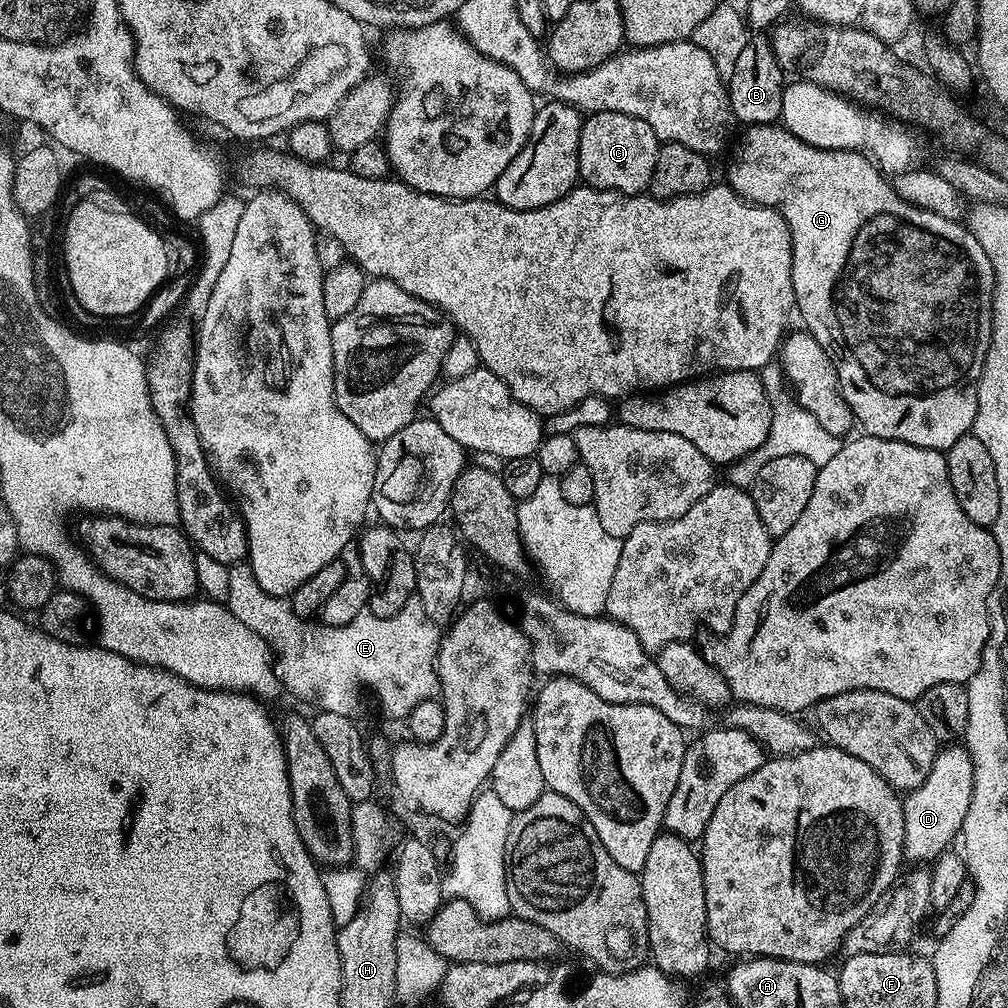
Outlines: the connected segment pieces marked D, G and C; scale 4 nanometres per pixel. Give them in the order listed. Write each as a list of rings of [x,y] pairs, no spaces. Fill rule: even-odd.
[[[944,746],[937,751],[934,758],[934,766],[930,766],[930,774],[926,774],[926,782],[922,782],[922,786],[918,786],[914,791],[907,793],[903,797],[902,803],[904,806],[904,859],[905,861],[915,862],[917,865],[924,866],[929,862],[937,860],[943,852],[949,851],[953,847],[952,839],[955,841],[960,835],[962,830],[962,822],[966,822],[966,810],[970,810],[970,802],[972,801],[972,795],[974,794],[974,766],[972,765],[972,759],[968,753],[968,749],[963,746],[957,746],[957,748],[948,748],[952,746]]]
[[[753,124],[747,129],[748,132],[736,144],[736,149],[732,152],[732,161],[728,164],[728,177],[726,183],[728,187],[733,188],[742,199],[748,200],[751,204],[760,204],[763,208],[773,208],[778,214],[782,214],[782,218],[786,222],[786,226],[790,226],[790,234],[792,235],[792,281],[794,282],[794,298],[796,299],[795,311],[798,316],[804,319],[803,327],[816,339],[818,346],[822,346],[822,350],[826,350],[826,354],[830,358],[830,362],[834,362],[834,370],[838,374],[838,382],[842,394],[846,398],[846,402],[850,406],[855,423],[860,424],[865,433],[869,436],[877,436],[878,438],[886,438],[887,440],[897,440],[898,442],[906,442],[913,444],[919,448],[939,448],[947,450],[950,446],[954,446],[954,442],[958,442],[958,438],[969,435],[972,430],[972,423],[976,417],[978,410],[978,394],[976,393],[976,383],[980,381],[982,374],[982,366],[986,362],[986,350],[990,346],[990,334],[992,333],[992,295],[994,294],[994,266],[990,266],[990,258],[986,258],[986,250],[982,250],[982,242],[978,242],[978,238],[974,238],[974,234],[959,220],[951,220],[950,218],[942,218],[937,213],[930,210],[920,208],[912,204],[910,201],[903,200],[893,188],[893,181],[889,179],[885,173],[881,172],[876,166],[876,161],[865,156],[863,152],[854,152],[852,150],[822,150],[818,146],[810,146],[806,142],[802,142],[802,138],[798,138],[794,134],[790,134],[788,129],[775,124]]]
[[[594,112],[585,119],[578,138],[579,179],[587,187],[606,192],[640,194],[651,185],[661,141],[642,118],[617,112]]]

